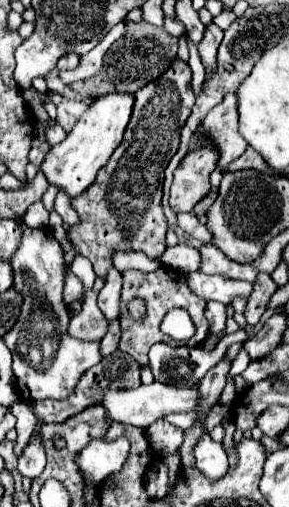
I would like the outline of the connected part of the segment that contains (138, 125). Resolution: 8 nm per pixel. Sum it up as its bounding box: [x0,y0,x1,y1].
[69,59,195,277]

